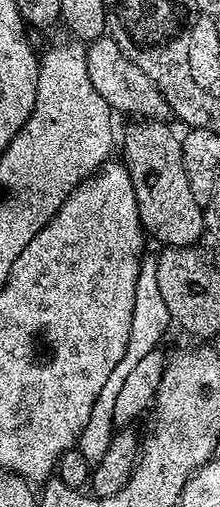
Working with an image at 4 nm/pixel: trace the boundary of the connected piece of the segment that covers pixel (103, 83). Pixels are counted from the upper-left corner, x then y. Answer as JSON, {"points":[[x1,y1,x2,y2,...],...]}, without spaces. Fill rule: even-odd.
{"points":[[109,33,101,35,99,39,93,40,86,47,86,60,88,61,88,77,92,77,92,85,95,86,96,93,104,97,111,112,123,111,124,114,134,115,130,117,137,117,142,121,148,119,166,121,171,118,172,112,168,101,164,101,160,89,156,89,152,77,148,77,148,73,140,69,140,65,128,61,128,57,120,53,120,45,112,41]]}

